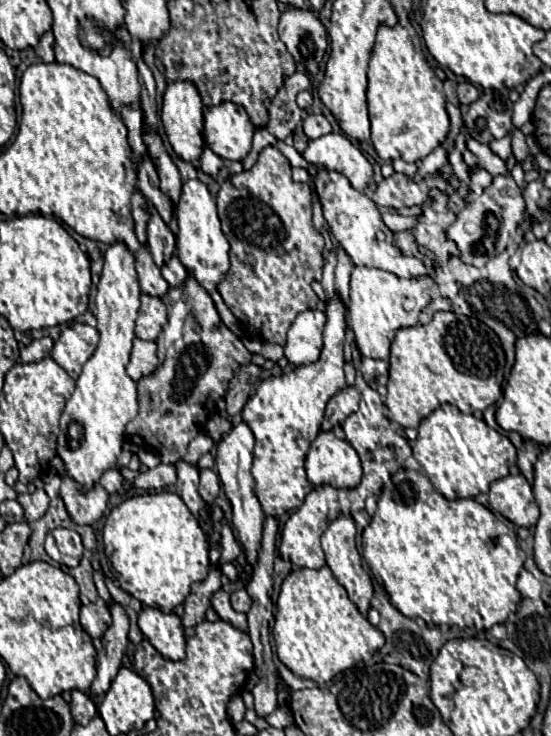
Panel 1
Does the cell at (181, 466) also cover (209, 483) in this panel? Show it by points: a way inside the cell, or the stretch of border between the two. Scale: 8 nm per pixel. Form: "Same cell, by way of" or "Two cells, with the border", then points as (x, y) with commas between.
Two cells, with the border (199, 470), (200, 484), (198, 487), (198, 493), (200, 494), (200, 497), (202, 497), (202, 499), (204, 500), (207, 510)

